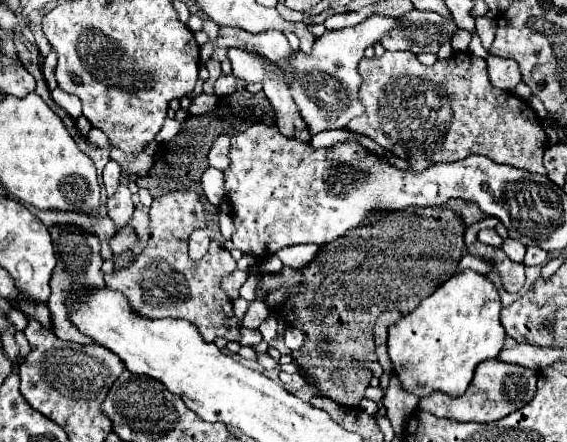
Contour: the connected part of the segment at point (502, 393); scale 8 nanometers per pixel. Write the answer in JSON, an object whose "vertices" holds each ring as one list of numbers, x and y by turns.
{"vertices":[[487,360,477,366,475,376,463,396,445,396,443,392,431,392,429,396,423,396,419,400,417,408,427,410,439,418,451,418,457,422,495,422,525,406,535,396,535,384,537,372,517,364]]}

